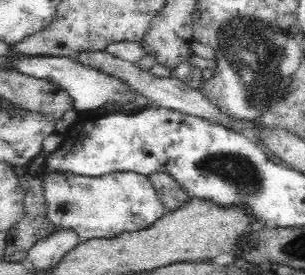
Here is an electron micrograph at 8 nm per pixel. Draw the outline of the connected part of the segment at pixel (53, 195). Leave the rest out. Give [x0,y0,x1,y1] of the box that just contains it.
[42,172,167,242]

